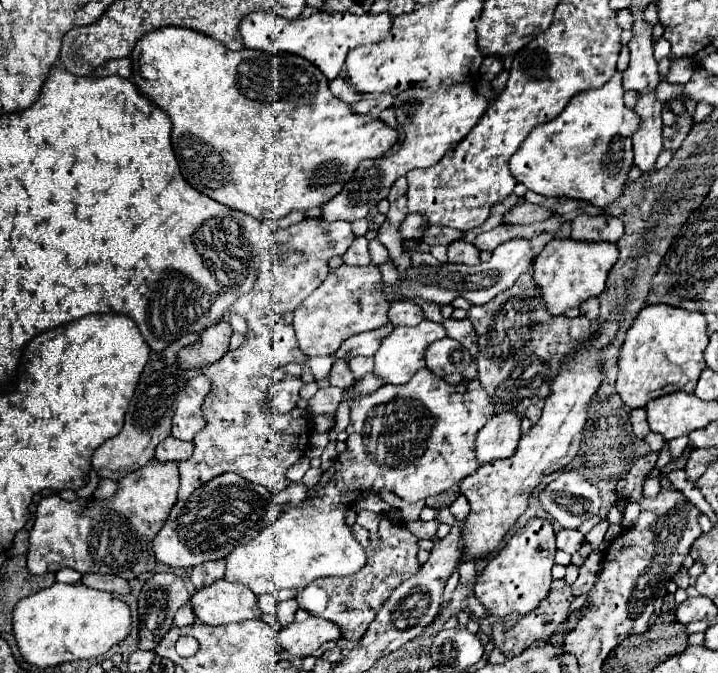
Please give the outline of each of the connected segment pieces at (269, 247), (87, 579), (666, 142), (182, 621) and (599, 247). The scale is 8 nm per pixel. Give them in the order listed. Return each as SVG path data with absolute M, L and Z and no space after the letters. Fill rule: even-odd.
M305 218L289 228L278 227L276 230L272 230L272 224L265 221L259 220L263 224L263 232L259 238L257 282L251 292L243 294L229 308L233 314L245 316L251 332L241 348L229 350L219 362L199 370L199 374L209 376L211 392L203 404L205 428L193 438L193 456L179 462L181 500L201 484L225 472L235 472L277 494L289 484L287 470L299 462L309 444L311 418L305 410L295 406L287 414L279 414L269 408L267 390L273 384L271 372L289 363L303 364L307 359L299 350L293 326L287 324L283 316L293 312L321 284L321 280L325 280L330 270L329 258L341 256L355 240L355 234L351 230L351 222L347 220L327 222L321 218ZM279 248L295 248L303 254L304 260L297 264L297 268L289 268L277 254Z
M87 572L87 574L83 574L83 582L91 588L107 590L111 594L127 594L129 592L129 584L119 576L105 576L105 574Z
M687 112L681 114L681 116L677 116L677 122L673 126L669 126L669 128L665 126L663 128L663 146L667 150L675 152L681 146L681 142L685 140L687 132L691 130L691 124L693 124L693 118Z
M189 604L181 606L175 614L175 626L189 626L195 622L195 614L193 614L193 608Z
M551 240L533 262L533 278L541 288L547 310L557 316L603 292L609 270L619 258L617 244L577 244L577 240Z

